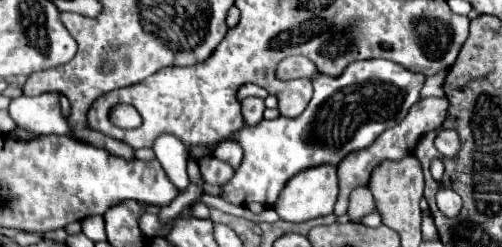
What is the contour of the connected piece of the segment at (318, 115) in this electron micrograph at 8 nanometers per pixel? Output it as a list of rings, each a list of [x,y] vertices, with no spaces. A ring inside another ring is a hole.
[[[304,56],[284,58],[278,64],[276,74],[282,80],[312,78],[314,96],[308,108],[294,120],[284,116],[262,120],[260,124],[242,128],[232,136],[234,142],[242,146],[244,160],[222,190],[224,198],[238,206],[260,202],[266,208],[272,208],[294,174],[322,164],[340,164],[348,154],[370,146],[370,140],[376,140],[382,130],[402,122],[408,110],[420,100],[420,90],[426,80],[424,74],[410,72],[390,60],[352,62],[340,76],[332,78],[318,74],[314,64]]]

